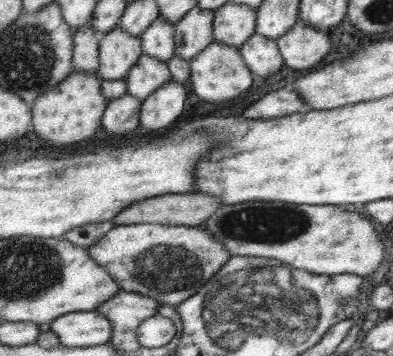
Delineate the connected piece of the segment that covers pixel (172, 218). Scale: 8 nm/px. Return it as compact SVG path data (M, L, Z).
M205 193L164 194L131 203L119 211L111 222L113 225L158 223L194 227L218 207L220 202Z

